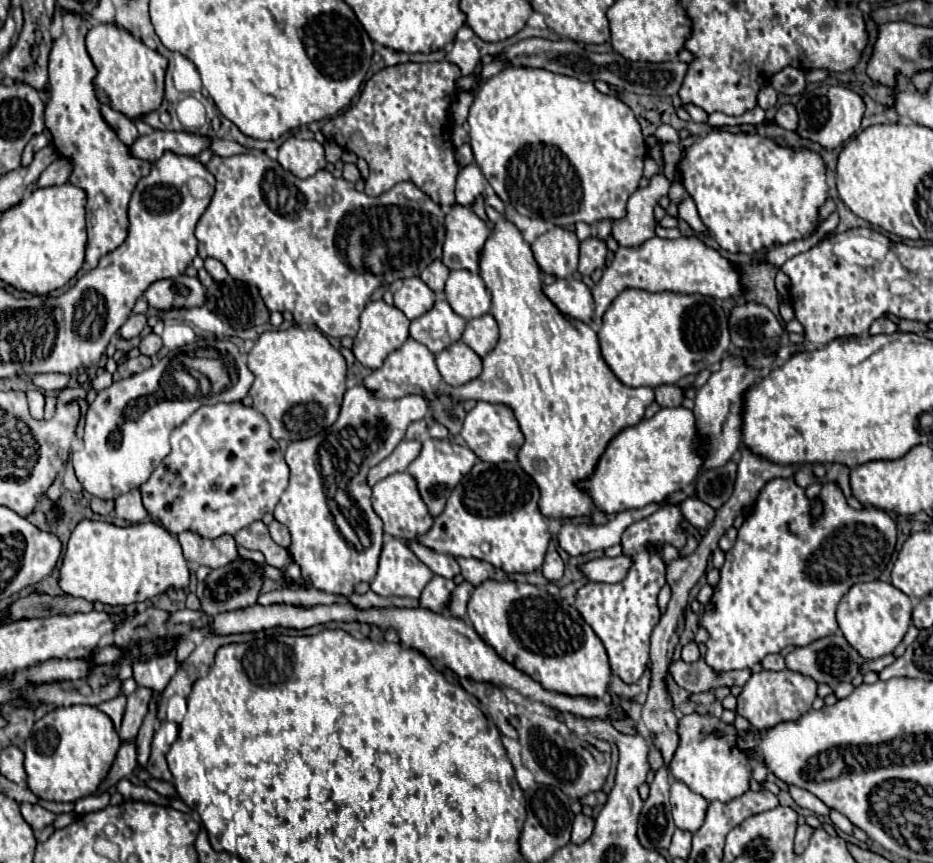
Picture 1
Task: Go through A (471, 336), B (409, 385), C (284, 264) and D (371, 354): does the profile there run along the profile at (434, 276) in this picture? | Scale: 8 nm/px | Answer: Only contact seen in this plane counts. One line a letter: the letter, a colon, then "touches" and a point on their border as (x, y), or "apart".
A: apart
B: apart
C: touches (427, 265)
D: apart

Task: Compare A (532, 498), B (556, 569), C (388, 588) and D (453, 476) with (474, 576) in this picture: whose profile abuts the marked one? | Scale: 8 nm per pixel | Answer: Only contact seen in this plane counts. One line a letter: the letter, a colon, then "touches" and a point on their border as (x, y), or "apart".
A: touches (484, 560)
B: apart
C: apart
D: apart

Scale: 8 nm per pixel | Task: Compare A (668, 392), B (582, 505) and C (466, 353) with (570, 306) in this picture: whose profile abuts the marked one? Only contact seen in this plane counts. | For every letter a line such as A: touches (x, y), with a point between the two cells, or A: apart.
A: apart
B: touches (559, 309)
C: apart

